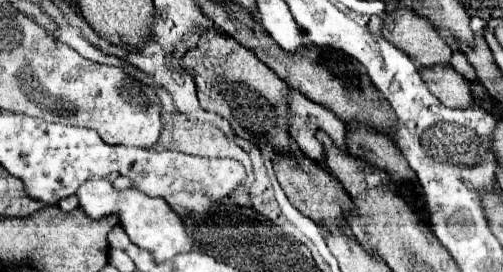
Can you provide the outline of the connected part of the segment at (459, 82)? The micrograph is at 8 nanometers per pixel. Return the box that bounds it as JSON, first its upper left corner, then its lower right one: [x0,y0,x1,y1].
[419,64,473,108]

